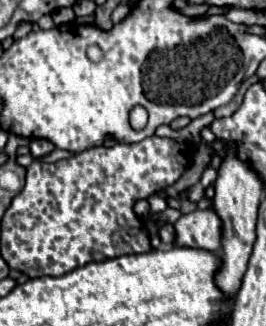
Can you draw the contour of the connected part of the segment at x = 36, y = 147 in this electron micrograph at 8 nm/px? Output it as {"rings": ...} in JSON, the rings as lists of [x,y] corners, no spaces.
{"rings":[[[30,141],[30,153],[34,157],[40,157],[40,155],[46,155],[50,151],[54,151],[56,147],[54,145],[48,145],[48,141]]]}

